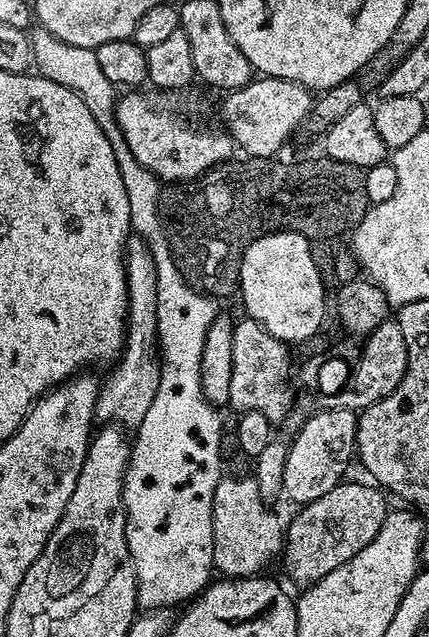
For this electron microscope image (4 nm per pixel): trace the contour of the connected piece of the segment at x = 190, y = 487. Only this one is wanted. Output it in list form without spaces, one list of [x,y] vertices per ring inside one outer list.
[[[41,27],[33,30],[30,46],[34,52],[33,68],[52,83],[60,83],[60,87],[68,87],[80,99],[84,99],[84,107],[92,111],[92,119],[100,123],[104,135],[112,143],[112,151],[116,155],[116,163],[120,167],[120,179],[124,179],[124,191],[128,191],[128,215],[131,230],[143,237],[150,248],[152,259],[156,263],[156,327],[158,328],[158,348],[162,370],[160,371],[160,387],[156,391],[156,399],[144,411],[144,419],[136,426],[130,448],[130,462],[124,475],[124,511],[126,512],[126,538],[128,551],[132,559],[134,574],[138,580],[138,607],[147,611],[154,609],[173,610],[174,605],[181,606],[198,596],[207,585],[211,584],[213,563],[213,495],[219,480],[224,476],[222,470],[222,421],[218,418],[219,410],[211,405],[202,390],[202,356],[204,355],[204,339],[208,339],[208,327],[220,316],[219,302],[204,293],[193,289],[180,275],[176,263],[172,259],[168,239],[162,230],[162,220],[158,214],[158,200],[162,194],[163,182],[152,171],[136,163],[136,155],[128,151],[128,143],[122,138],[122,132],[114,120],[116,104],[116,87],[103,74],[100,62],[94,50],[84,47],[72,47],[60,39],[56,39],[47,29]]]

